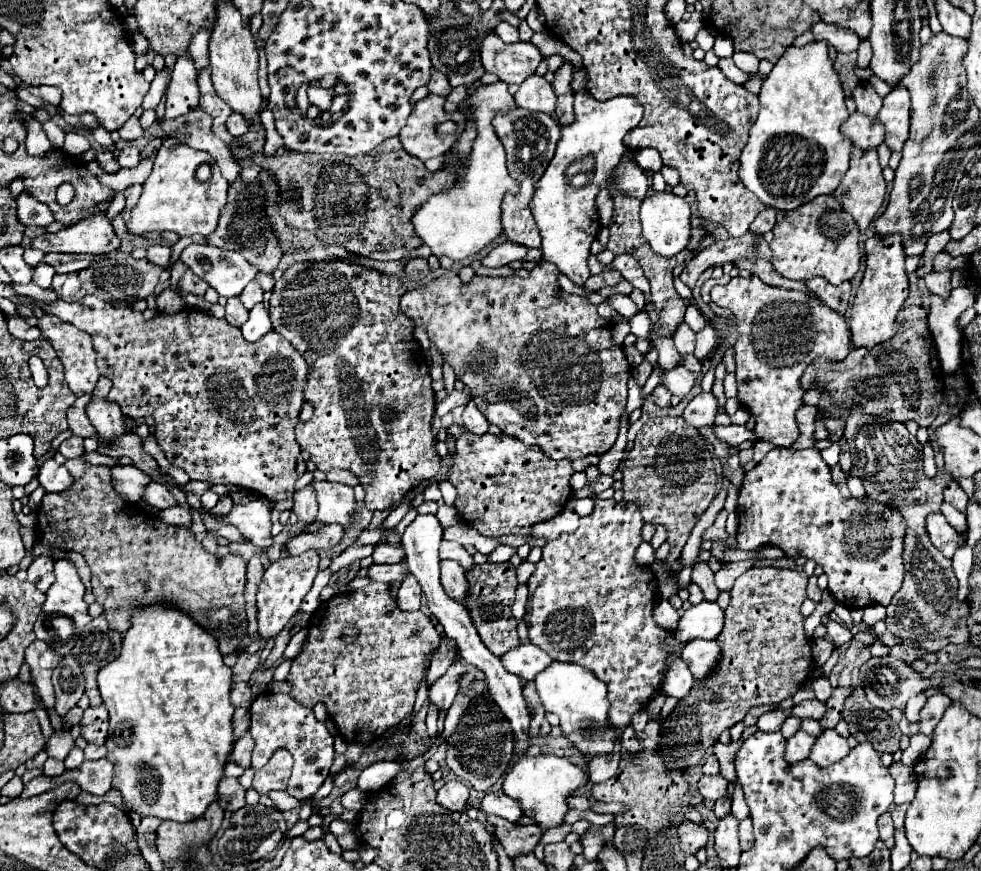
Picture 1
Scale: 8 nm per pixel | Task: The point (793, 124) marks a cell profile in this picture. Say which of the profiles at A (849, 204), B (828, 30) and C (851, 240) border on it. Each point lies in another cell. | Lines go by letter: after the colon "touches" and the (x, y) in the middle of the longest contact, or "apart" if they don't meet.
A: touches (846, 171)
B: touches (823, 40)
C: touches (809, 201)

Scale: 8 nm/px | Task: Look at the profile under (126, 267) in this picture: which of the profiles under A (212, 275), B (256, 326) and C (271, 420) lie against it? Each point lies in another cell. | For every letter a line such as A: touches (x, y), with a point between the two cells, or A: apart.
A: apart
B: apart
C: touches (96, 297)

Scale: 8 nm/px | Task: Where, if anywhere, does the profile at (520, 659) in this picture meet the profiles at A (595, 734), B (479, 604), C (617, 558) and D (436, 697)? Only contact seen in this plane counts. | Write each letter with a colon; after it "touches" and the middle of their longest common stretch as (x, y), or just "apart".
A: touches (542, 669)
B: touches (509, 649)
C: touches (542, 649)
D: apart

